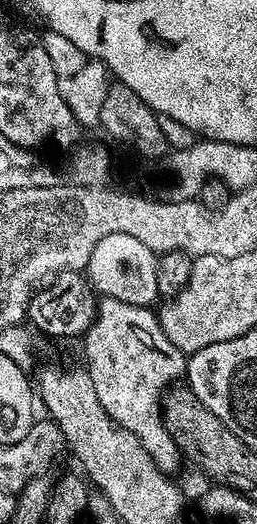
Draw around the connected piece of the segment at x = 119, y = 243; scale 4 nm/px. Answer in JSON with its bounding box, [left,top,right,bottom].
[86,233,160,307]

